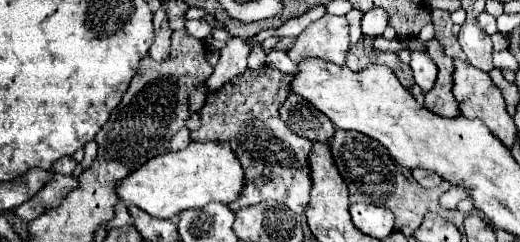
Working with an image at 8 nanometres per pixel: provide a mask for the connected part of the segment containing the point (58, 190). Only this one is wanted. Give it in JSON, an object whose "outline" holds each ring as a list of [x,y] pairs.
{"outline":[[[52,170],[50,182],[46,182],[46,186],[32,200],[28,200],[26,204],[18,206],[16,214],[18,216],[28,216],[28,222],[30,222],[40,212],[46,212],[46,210],[58,206],[66,198],[66,194],[70,190],[74,190],[74,188],[76,188],[76,178],[74,176],[62,176],[62,174]]]}

